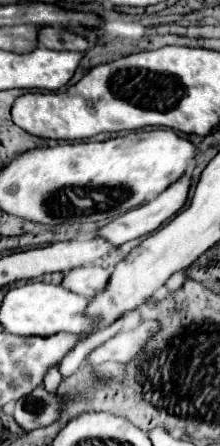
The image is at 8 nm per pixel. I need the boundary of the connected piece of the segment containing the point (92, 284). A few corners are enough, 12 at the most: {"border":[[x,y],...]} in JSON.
{"border":[[105,268],[69,270],[63,278],[67,290],[91,300],[109,280]]}

